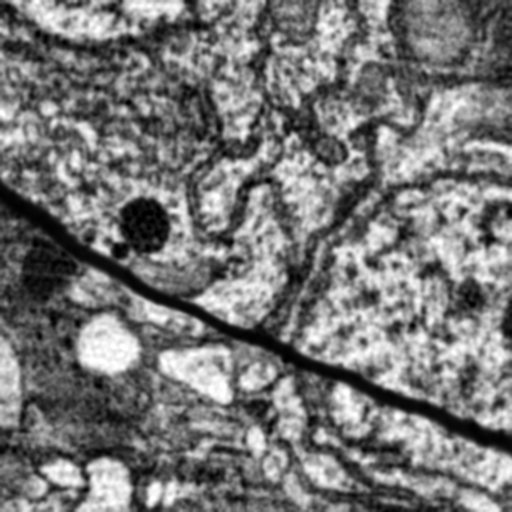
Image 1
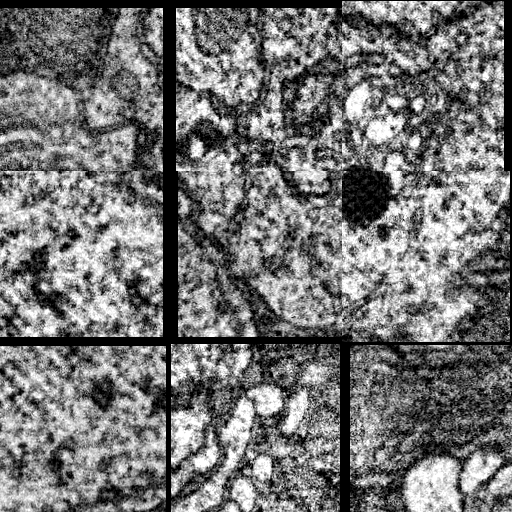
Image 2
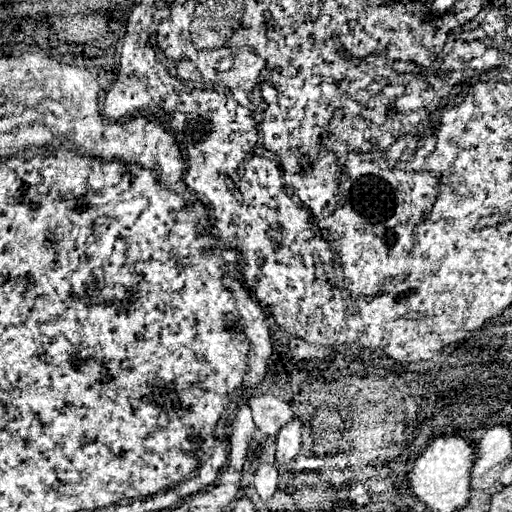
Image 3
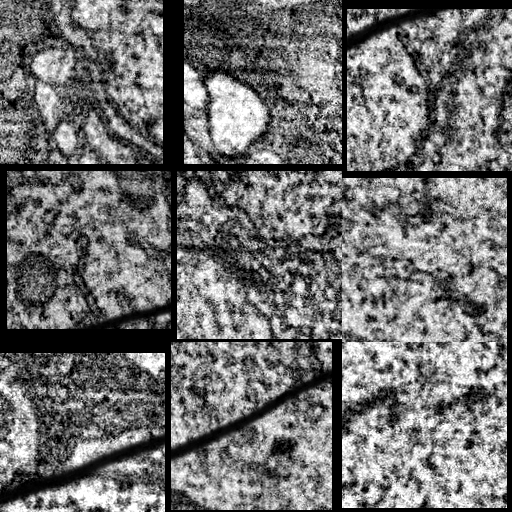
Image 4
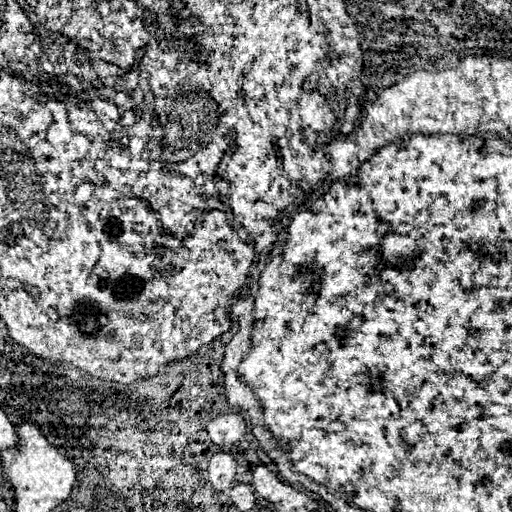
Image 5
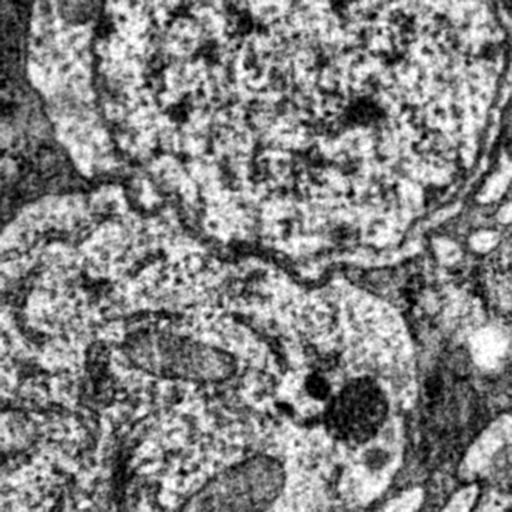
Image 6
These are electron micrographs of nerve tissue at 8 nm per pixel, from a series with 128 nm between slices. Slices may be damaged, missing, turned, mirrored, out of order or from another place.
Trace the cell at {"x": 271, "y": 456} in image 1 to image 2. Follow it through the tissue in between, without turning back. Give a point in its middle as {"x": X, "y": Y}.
{"x": 241, "y": 490}

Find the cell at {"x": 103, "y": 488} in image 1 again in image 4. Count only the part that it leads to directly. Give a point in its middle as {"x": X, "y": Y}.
{"x": 237, "y": 118}

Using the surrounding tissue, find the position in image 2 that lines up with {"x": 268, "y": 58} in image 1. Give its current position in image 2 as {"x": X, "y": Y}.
{"x": 245, "y": 66}

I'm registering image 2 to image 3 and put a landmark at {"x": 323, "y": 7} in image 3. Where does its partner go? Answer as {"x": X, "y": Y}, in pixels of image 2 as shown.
{"x": 328, "y": 15}

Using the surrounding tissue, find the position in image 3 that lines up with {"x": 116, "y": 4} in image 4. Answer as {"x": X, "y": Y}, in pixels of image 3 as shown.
{"x": 214, "y": 357}

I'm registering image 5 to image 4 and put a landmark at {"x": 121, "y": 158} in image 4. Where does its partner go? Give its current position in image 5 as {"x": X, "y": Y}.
{"x": 298, "y": 502}

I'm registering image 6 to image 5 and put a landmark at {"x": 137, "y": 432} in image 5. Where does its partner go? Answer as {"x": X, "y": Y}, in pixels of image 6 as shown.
{"x": 449, "y": 338}

